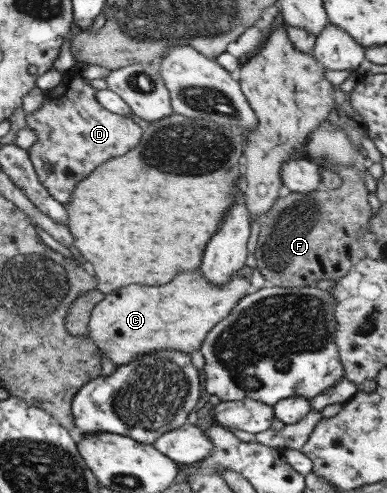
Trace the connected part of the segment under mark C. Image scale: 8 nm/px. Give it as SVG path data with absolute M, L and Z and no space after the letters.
M187 271L161 286L132 284L105 295L90 315L87 335L115 365L133 363L139 355L173 349L191 354L201 349L206 335L225 319L237 303L249 294L249 279L233 275L231 283L221 287L201 277L201 271Z

